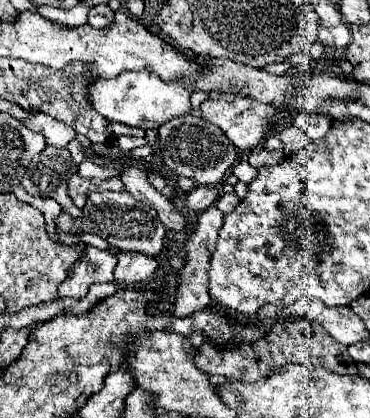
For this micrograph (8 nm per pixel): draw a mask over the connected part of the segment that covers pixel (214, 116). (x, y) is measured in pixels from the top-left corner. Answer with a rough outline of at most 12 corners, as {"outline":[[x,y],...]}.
{"outline":[[237,96],[207,98],[201,118],[237,148],[269,132],[273,106]]}

